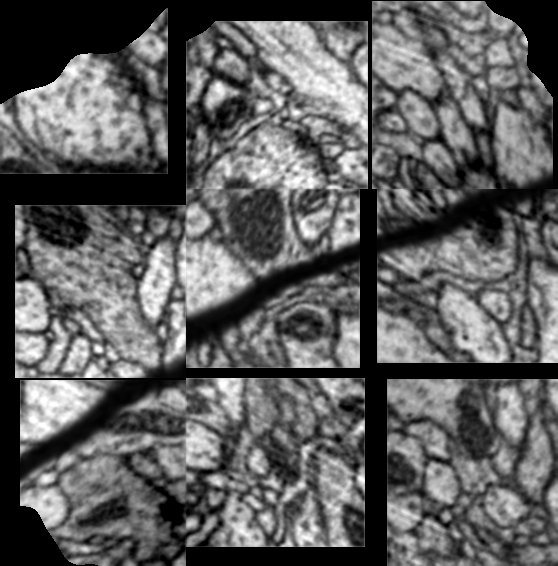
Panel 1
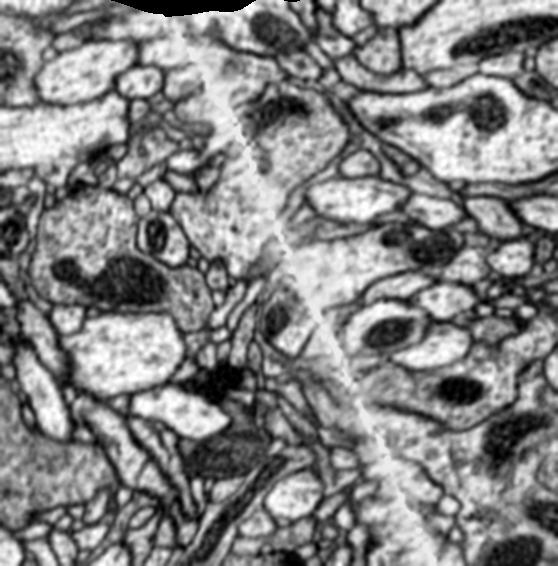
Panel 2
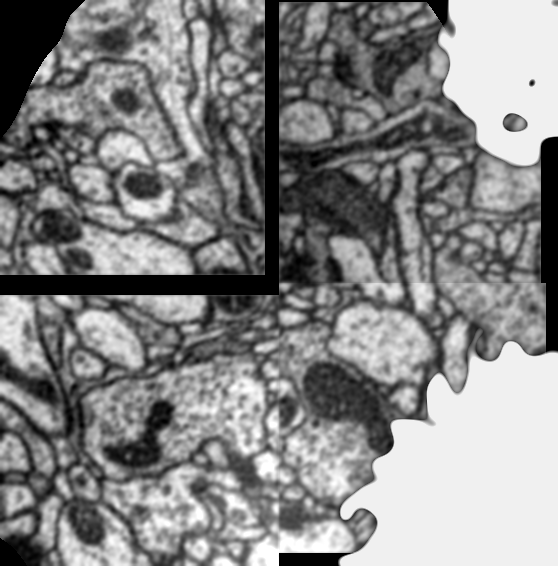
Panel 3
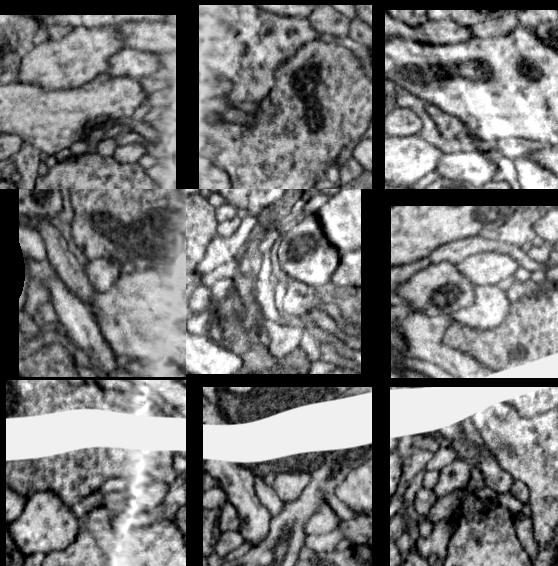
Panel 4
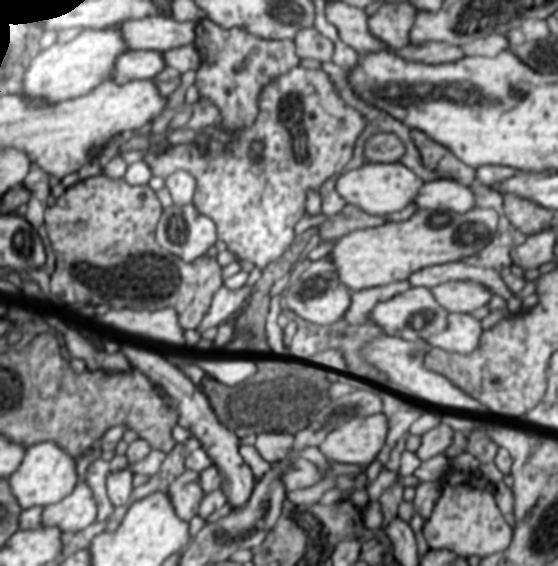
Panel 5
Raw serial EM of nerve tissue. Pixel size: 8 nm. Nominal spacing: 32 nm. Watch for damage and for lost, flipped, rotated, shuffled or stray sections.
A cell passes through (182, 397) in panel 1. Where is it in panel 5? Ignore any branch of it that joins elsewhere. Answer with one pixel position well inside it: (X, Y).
(274, 447)

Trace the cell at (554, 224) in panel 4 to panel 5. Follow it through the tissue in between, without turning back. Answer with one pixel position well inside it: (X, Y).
(538, 250)

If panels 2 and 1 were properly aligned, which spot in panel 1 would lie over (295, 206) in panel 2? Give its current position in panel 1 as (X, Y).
(424, 280)

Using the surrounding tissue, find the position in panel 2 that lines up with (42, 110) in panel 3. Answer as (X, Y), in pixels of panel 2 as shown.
(536, 331)

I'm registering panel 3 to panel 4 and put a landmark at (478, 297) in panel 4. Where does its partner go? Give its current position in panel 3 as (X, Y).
(122, 166)

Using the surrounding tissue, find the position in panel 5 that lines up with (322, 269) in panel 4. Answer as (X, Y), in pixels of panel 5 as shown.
(332, 309)

